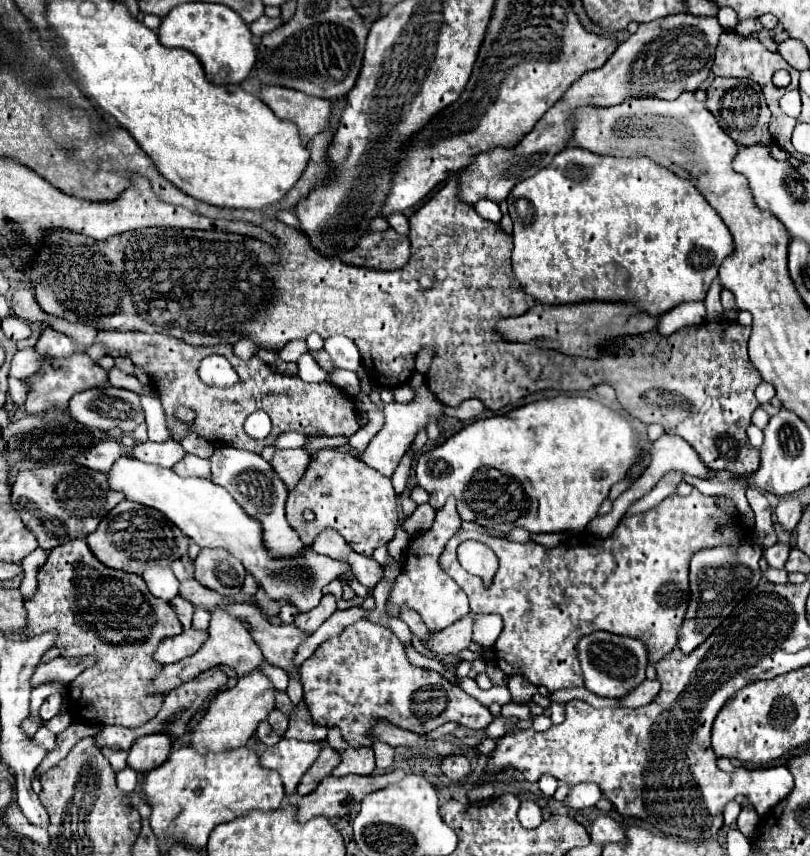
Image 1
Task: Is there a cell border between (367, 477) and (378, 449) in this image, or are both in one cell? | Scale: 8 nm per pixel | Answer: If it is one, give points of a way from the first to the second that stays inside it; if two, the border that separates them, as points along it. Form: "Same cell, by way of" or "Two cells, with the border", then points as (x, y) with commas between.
Two cells, with the border (357, 454), (369, 468), (373, 468), (373, 470), (377, 470), (378, 473), (391, 479)

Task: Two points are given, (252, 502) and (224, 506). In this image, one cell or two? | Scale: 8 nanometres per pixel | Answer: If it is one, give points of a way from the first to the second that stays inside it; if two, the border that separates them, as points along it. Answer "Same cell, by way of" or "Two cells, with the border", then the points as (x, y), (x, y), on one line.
Two cells, with the border (210, 477), (215, 484), (222, 486), (231, 494), (233, 500), (241, 506), (242, 511), (245, 511), (247, 516), (261, 523), (263, 546), (269, 554)

